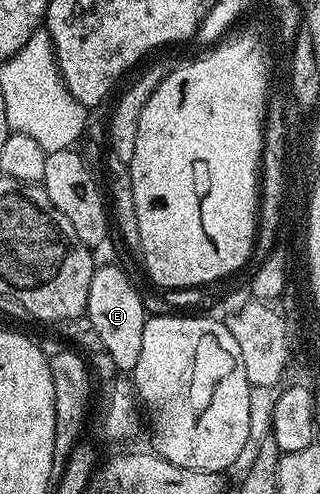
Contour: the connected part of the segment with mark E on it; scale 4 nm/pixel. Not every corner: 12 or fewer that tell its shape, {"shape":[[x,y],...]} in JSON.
{"shape":[[99,266],[85,318],[105,357],[133,372],[148,310],[118,267]]}

